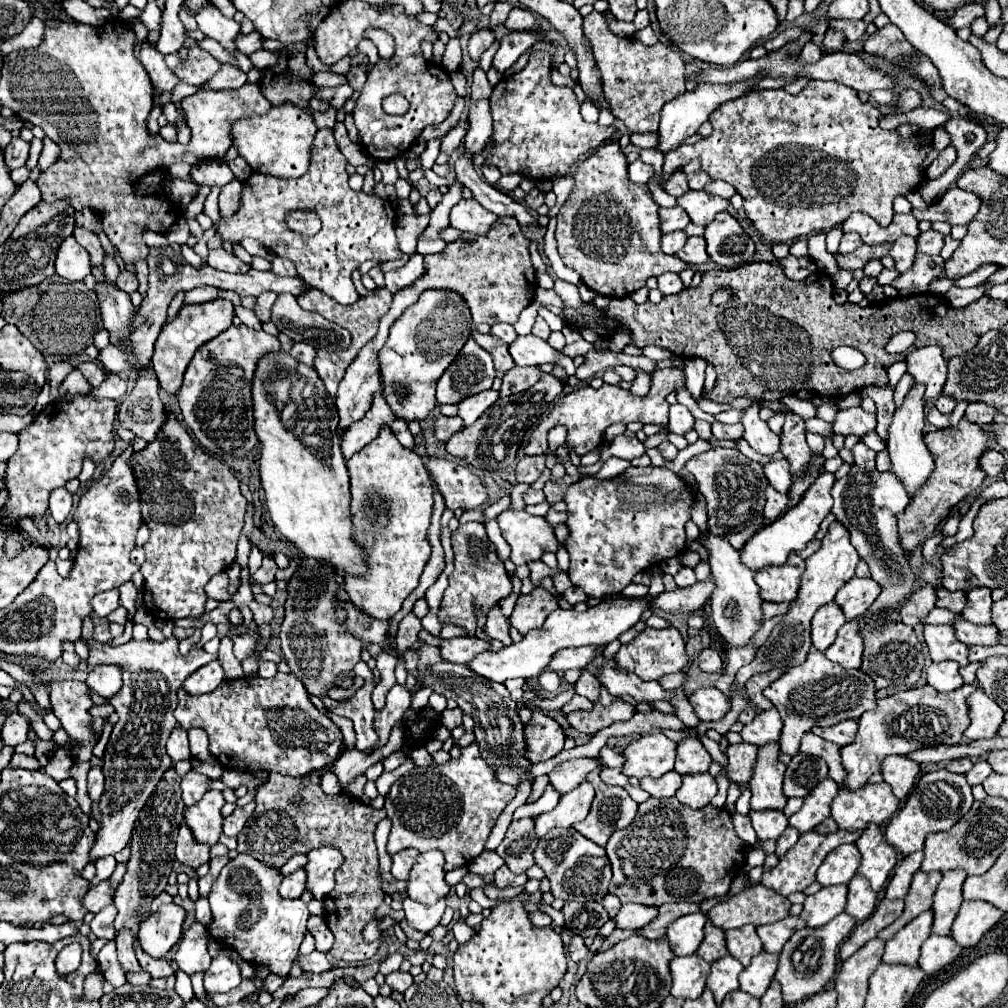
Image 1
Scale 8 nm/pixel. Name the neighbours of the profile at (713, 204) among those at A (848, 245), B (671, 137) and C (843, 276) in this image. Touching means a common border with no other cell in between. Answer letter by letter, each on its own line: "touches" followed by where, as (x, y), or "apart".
A: apart
B: apart
C: apart

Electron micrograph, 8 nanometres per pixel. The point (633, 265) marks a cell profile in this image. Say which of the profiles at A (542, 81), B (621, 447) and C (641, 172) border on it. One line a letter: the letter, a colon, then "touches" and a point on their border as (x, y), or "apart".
A: touches (594, 150)
B: apart
C: touches (629, 178)

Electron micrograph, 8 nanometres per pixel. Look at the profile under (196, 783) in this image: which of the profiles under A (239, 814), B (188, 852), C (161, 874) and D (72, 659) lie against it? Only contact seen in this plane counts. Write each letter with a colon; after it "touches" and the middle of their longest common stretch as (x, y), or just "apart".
A: apart
B: apart
C: touches (180, 793)
D: apart

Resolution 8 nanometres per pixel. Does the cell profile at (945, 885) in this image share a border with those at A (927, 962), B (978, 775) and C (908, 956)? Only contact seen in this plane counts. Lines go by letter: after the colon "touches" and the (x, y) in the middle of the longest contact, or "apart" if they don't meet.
A: touches (940, 935)
B: apart
C: touches (932, 921)

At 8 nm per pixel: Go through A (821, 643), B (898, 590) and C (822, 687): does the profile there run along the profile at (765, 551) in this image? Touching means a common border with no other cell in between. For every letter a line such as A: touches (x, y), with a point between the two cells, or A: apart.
A: apart
B: touches (831, 496)
C: apart

